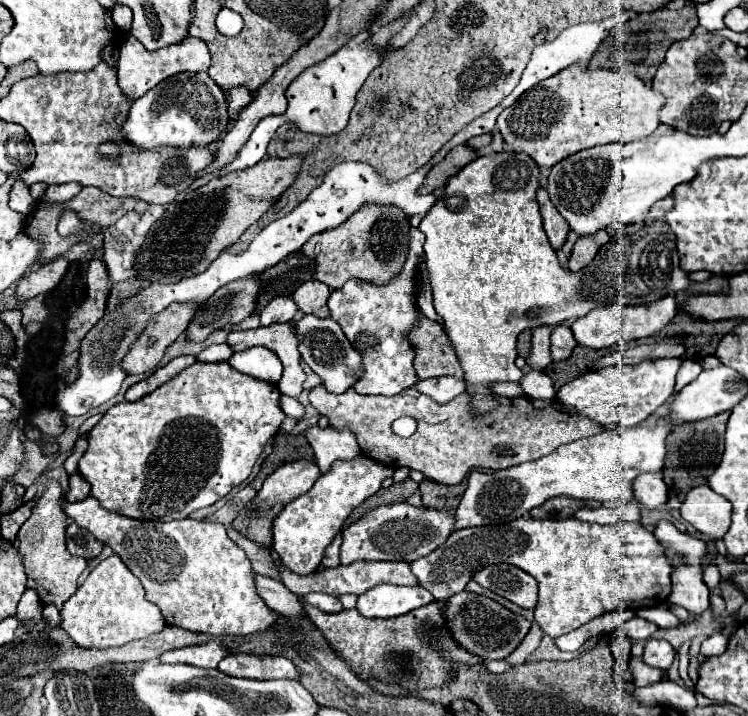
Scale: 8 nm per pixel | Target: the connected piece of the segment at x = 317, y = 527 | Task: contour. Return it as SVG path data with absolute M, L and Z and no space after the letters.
M363 455L351 461L337 461L329 473L317 479L315 487L307 495L285 505L273 521L273 549L279 553L283 565L297 575L313 573L319 567L327 545L341 531L343 521L357 505L375 495L381 489L381 481L391 477L393 471L393 467L385 467L383 463L375 463Z

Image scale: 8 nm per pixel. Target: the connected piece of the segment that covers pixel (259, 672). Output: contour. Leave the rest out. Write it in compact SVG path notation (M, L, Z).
M227 655L217 669L231 677L245 679L299 679L295 665L285 657Z

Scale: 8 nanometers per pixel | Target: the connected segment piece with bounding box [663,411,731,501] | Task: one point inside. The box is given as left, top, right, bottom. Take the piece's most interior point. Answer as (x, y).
(693, 451)

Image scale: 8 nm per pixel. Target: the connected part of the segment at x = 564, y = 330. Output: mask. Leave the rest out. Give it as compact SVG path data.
M559 325L551 333L551 359L563 361L571 355L571 351L577 347L577 341L569 329L569 325Z

